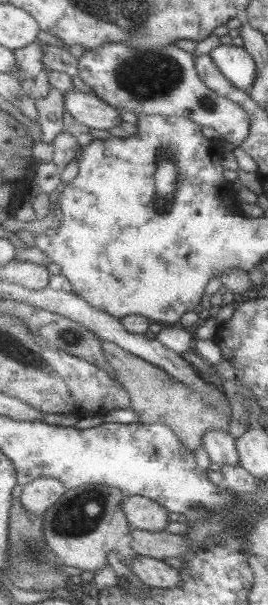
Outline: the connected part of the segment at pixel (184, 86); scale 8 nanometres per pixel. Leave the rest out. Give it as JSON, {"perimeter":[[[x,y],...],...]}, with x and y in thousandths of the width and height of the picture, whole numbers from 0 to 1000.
{"perimeter":[[[429,68],[366,81],[321,83],[295,98],[295,114],[295,129],[366,160],[455,185],[481,183],[504,190],[552,185],[560,190],[604,188],[690,193],[754,207],[769,217],[802,218],[806,226],[862,235],[877,243],[892,243],[925,230],[940,195],[914,182],[914,175],[784,147],[784,142],[754,134],[750,124],[735,117],[724,88],[701,88],[653,73],[593,84],[526,84],[526,81],[507,81],[466,68]]]}

